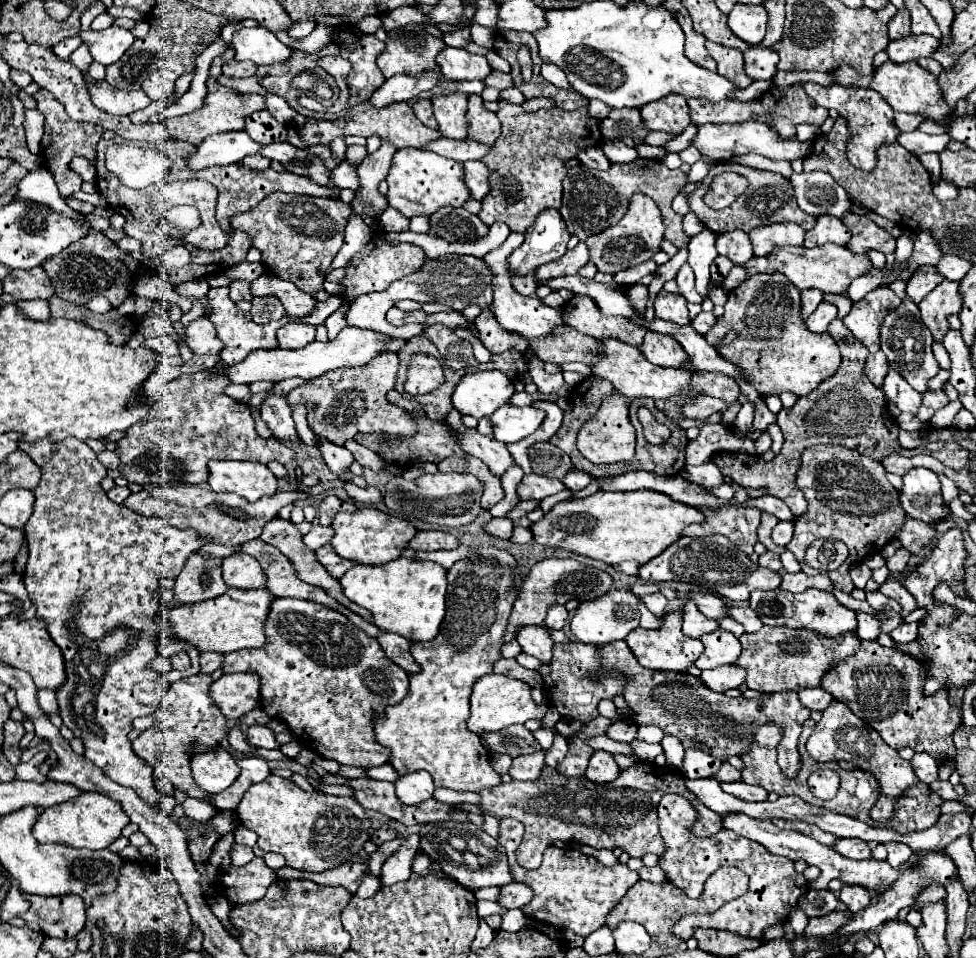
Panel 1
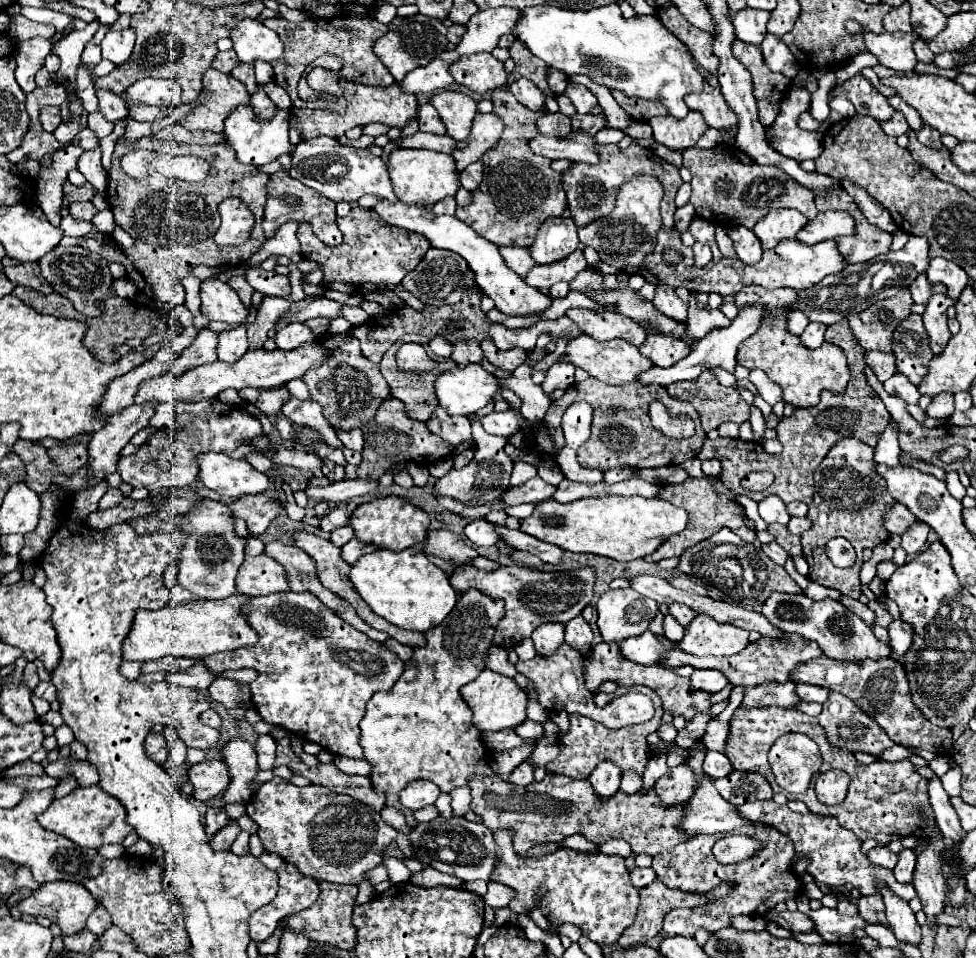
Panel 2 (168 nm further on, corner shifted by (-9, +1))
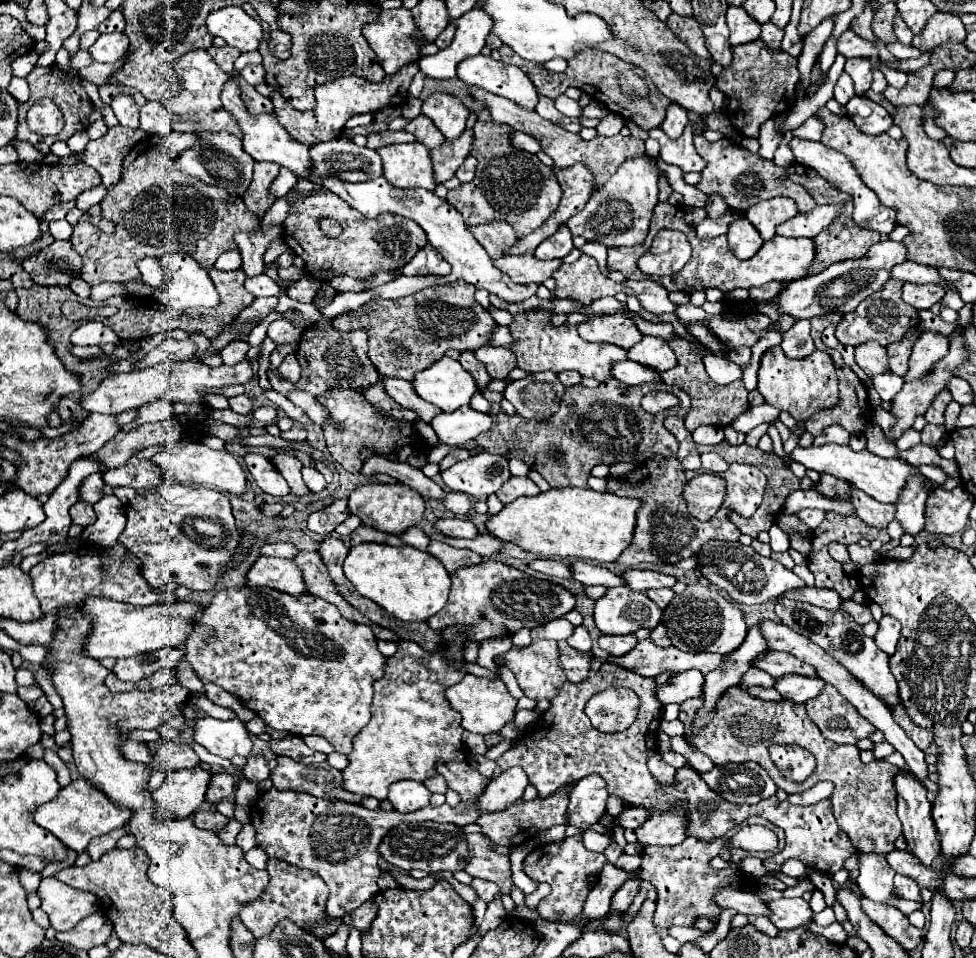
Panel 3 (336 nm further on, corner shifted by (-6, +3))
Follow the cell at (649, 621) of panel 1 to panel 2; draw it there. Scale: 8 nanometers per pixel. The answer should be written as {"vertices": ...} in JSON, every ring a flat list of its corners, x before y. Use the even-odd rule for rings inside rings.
{"vertices":[[668,613,666,617,664,617,664,631,666,631,666,637,672,641,672,643,678,643,682,637,684,637,684,627]]}

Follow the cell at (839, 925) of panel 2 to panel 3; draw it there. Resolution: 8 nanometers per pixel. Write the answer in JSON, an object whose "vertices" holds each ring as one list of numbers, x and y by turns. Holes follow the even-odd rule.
{"vertices":[[779,899,769,903,773,915,769,917,779,929,797,929,807,927,813,921,813,911,803,899]]}

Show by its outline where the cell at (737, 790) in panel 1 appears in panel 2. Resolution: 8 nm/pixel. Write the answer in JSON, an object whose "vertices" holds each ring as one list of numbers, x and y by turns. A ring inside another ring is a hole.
{"vertices":[[732,771,728,777,714,779,712,783,718,789,718,793,734,807,746,801,772,799,772,787,760,773,742,773,742,777,738,779,738,771]]}

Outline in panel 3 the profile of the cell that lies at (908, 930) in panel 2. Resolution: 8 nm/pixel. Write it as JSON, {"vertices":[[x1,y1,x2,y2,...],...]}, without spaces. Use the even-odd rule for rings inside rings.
{"vertices":[[861,853,857,885,867,899,883,903,891,899,901,899,893,889,893,877,895,871,889,867,889,863,885,863,883,855]]}

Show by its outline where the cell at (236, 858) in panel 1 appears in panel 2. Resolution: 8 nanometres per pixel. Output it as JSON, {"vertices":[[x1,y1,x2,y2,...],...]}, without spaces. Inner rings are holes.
{"vertices":[[240,831,240,835,236,837,236,841,232,843,230,851,232,851,234,855,246,855,246,853,248,853,248,839,250,839,250,835,244,833,244,831]]}

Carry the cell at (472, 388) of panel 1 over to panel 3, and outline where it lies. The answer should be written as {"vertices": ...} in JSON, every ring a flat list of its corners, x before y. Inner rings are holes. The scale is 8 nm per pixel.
{"vertices":[[443,357,425,371,419,371,413,387,421,399,437,405,445,413,469,405,471,397,479,391,473,375,451,357]]}

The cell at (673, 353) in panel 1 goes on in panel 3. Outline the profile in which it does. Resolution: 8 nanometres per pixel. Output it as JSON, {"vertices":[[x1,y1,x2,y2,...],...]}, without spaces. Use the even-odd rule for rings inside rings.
{"vertices":[[643,335,643,339,633,349,629,349,627,355,631,361,653,367,657,371,667,371,677,365,677,359,673,349,669,347,669,341,661,337]]}

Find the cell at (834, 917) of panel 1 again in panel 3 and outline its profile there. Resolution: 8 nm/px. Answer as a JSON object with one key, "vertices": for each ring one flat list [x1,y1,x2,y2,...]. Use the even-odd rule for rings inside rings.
{"vertices":[[721,891,721,895,717,895,717,903,721,903,723,909,731,907,743,915,763,915,763,917,771,915,769,905,761,901,759,895,749,891]]}

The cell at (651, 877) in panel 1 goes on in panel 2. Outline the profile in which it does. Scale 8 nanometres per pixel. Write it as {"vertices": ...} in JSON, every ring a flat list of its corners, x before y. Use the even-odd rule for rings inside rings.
{"vertices":[[634,867,634,869,628,869,628,871,630,871,630,877,632,877,632,885,636,885,636,889,642,889,642,887,646,887,648,883,656,881,656,873,654,873,654,869,650,869,650,867,646,867,646,869]]}

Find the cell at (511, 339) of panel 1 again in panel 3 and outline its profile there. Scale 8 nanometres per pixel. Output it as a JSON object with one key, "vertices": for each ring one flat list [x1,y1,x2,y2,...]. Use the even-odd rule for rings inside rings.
{"vertices":[[481,347,481,351,475,351,475,357,485,363,487,373,493,379,505,379,509,371,517,367,515,353,505,347]]}

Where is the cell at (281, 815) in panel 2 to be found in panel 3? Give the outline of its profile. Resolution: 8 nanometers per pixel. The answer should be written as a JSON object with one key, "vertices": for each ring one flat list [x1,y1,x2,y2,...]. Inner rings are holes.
{"vertices":[[513,767,503,771,497,779,491,779,485,795,481,795,481,801,477,801,473,807,465,807,465,803,459,803,455,809,451,809,445,803,441,807,429,805,413,813,371,811,357,803,321,799,301,791,279,791,273,787,259,795,259,799,249,809,249,815,257,831,257,845,269,857,287,861,299,869,311,869,321,875,331,889,331,895,327,899,327,913,333,917,343,917,345,913,357,909,379,893,379,843,393,827,401,823,423,823,427,819,463,827,467,823,475,823,477,815,481,815,483,811,501,811,515,803,519,797,523,797,527,783,529,781,525,771,521,767]]}

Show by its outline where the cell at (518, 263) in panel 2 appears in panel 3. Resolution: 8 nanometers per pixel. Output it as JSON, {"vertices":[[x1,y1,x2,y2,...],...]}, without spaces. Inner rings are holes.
{"vertices":[[497,221,497,223,481,225,481,227,469,227,469,231,485,247,485,251,491,255,491,259,499,259,499,257,507,255,507,251,517,245,517,235,509,227,509,223]]}

